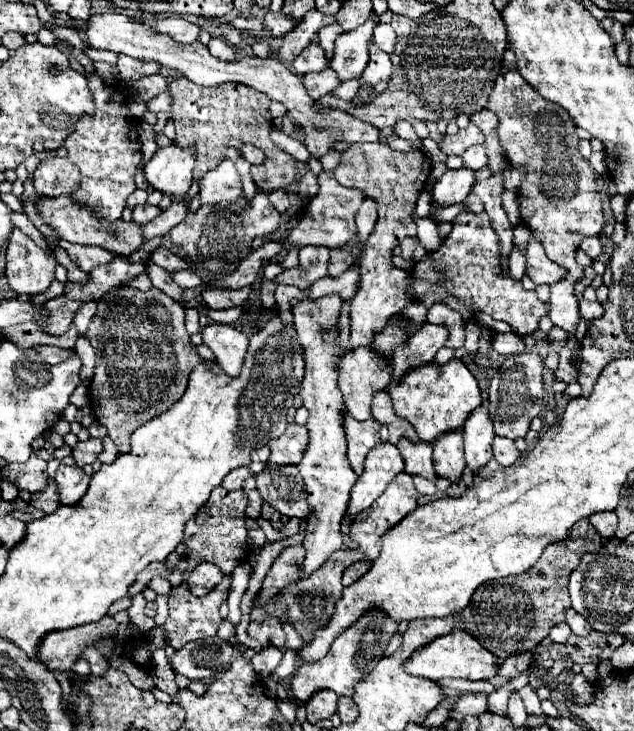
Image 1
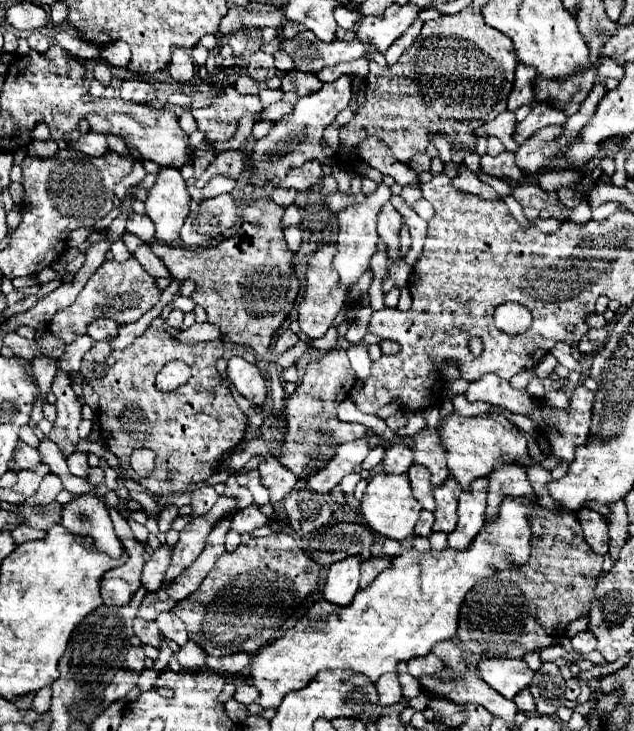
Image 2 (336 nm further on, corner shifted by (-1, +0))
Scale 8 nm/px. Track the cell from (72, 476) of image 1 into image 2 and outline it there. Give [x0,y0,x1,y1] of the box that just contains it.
[61,493,123,557]

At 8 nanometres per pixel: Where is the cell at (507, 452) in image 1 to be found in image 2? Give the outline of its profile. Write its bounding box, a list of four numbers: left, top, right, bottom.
[527,463,557,509]

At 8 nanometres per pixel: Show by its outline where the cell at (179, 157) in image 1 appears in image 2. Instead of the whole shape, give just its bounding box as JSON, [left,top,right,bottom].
[145,167,191,243]

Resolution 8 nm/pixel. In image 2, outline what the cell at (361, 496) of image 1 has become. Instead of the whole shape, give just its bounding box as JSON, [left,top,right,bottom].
[325,555,361,605]

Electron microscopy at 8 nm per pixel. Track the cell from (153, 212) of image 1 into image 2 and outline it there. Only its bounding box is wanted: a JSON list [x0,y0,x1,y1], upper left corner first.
[127,213,155,243]

